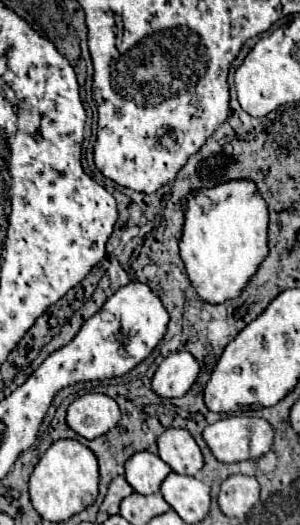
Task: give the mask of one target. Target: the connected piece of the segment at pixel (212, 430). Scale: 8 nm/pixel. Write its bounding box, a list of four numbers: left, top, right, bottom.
[203,415,273,465]

